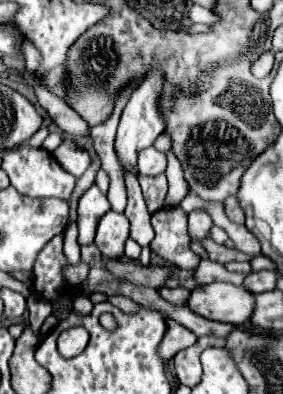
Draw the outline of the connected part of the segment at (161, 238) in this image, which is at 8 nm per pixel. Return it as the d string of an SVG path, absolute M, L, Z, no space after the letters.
M168 208L152 214L152 228L156 232L154 240L150 242L150 250L156 252L168 264L174 264L182 270L194 270L200 262L190 250L190 236L186 232L188 214L180 208Z

